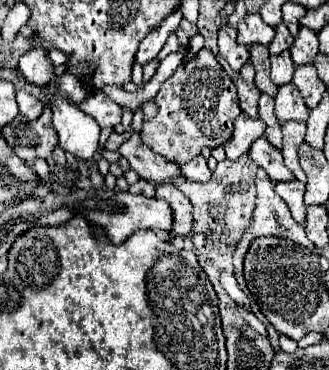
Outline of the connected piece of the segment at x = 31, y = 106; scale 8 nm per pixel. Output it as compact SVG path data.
M18 92L18 108L20 108L20 112L28 118L28 120L36 120L40 114L42 114L42 108L44 108L44 104L38 100L38 98L34 98L32 94L26 94L26 92Z

